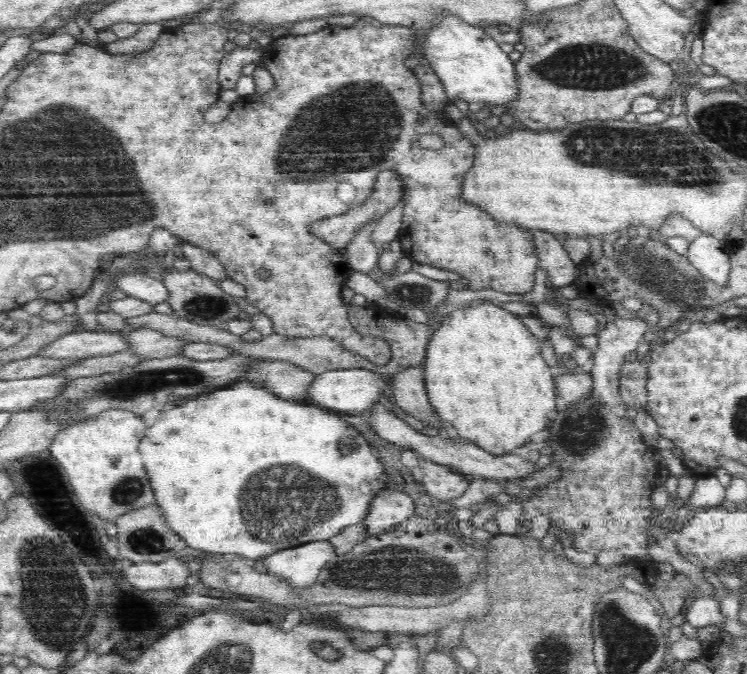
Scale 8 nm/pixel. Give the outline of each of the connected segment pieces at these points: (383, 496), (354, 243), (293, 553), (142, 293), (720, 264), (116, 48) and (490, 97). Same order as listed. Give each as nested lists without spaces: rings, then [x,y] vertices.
[[[388,489],[380,493],[363,520],[365,533],[370,536],[390,532],[392,527],[410,518],[415,511],[415,503],[410,496]]]
[[[382,216],[364,226],[346,246],[348,263],[352,266],[352,270],[368,274],[377,272],[377,262],[382,260],[382,256],[378,255],[378,246],[372,243],[370,236],[374,232],[374,226],[380,222],[380,218]]]
[[[327,540],[307,542],[268,554],[262,560],[268,573],[275,574],[294,588],[312,586],[321,568],[334,557],[335,548]]]
[[[130,270],[122,274],[116,281],[118,289],[126,295],[149,302],[153,306],[168,300],[167,287],[160,280],[155,280],[150,276],[136,274]]]
[[[703,233],[697,240],[690,243],[686,254],[686,261],[692,268],[720,286],[724,286],[729,280],[730,258],[726,253],[724,240]]]
[[[153,22],[141,24],[138,32],[132,36],[118,39],[116,42],[108,43],[104,46],[104,50],[108,53],[143,53],[144,50],[151,49],[153,42],[159,37],[159,34],[165,29],[164,22]]]
[[[444,15],[442,21],[438,22],[432,29],[424,29],[424,54],[422,62],[430,65],[434,73],[438,75],[444,89],[449,96],[449,102],[458,98],[468,102],[480,104],[492,104],[492,106],[504,106],[514,102],[519,94],[519,82],[516,79],[515,62],[513,62],[506,52],[500,49],[500,43],[492,39],[484,30],[476,28],[454,15]]]

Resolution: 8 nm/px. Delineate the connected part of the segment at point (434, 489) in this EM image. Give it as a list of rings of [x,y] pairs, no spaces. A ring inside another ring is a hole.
[[[422,457],[418,458],[418,467],[415,470],[423,489],[428,495],[436,496],[440,502],[446,503],[459,498],[470,486],[464,475]]]

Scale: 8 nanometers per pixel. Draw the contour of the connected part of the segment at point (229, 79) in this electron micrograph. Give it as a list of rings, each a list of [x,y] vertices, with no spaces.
[[[236,46],[231,52],[226,53],[219,66],[218,83],[220,83],[220,88],[222,90],[235,90],[242,67],[261,60],[263,51],[264,49],[252,48],[250,46]]]

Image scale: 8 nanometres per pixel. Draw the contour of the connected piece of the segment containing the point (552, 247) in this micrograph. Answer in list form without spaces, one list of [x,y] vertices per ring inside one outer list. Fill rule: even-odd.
[[[535,230],[533,236],[535,236],[540,268],[548,273],[547,276],[550,276],[554,287],[572,285],[577,278],[579,268],[570,260],[563,244],[555,238],[555,234],[547,231]]]

